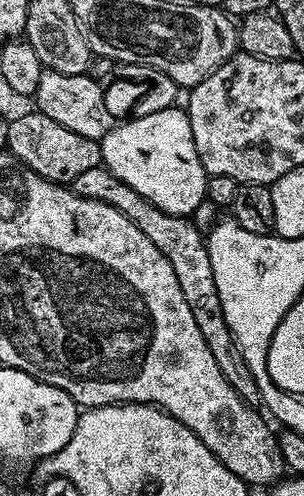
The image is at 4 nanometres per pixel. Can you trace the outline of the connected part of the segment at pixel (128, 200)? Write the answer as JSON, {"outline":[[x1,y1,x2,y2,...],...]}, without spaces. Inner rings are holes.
{"outline":[[102,164,97,168,88,168,86,172,80,172,69,183,69,188,77,196,85,196,85,200,101,200,101,204,109,204,113,208,117,208,117,212,121,212,126,218,133,220,133,224,137,224,137,228,141,228,141,232,145,232,145,236,149,236,149,240,153,240,153,244,166,256,169,264,173,264,173,273,177,276,177,284,181,284,185,304,189,304,189,312,193,312,193,320,197,320,197,328,201,328,201,336,205,336,205,344,209,344,209,352,213,352,213,360,217,360,225,380,229,380,229,384,239,393,241,400,245,400,245,404,256,408,262,407,261,388,257,388,257,380,253,376,253,372,249,372,249,364,245,364,243,354,239,351,239,343,231,335,231,329,225,324,221,300,217,296,217,280,213,280,213,264,209,264,209,252,204,231,199,231,191,223,190,217,161,212,161,208,149,204,149,200,142,198,138,192,129,188,121,180,117,180,117,176,113,176,113,172,109,172]]}

